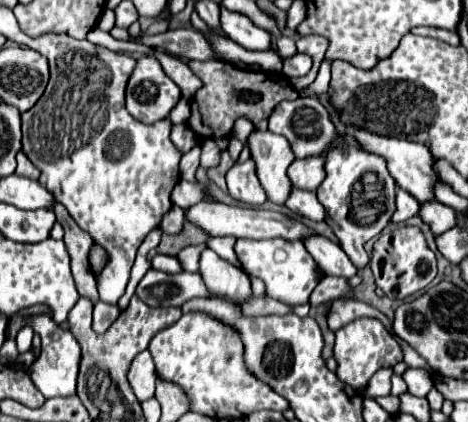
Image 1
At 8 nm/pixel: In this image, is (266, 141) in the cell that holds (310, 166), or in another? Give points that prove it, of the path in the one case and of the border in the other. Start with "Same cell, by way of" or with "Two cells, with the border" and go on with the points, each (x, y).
Two cells, with the border (292, 187), (291, 180), (288, 176), (288, 168), (289, 165), (291, 165), (291, 163), (296, 158)

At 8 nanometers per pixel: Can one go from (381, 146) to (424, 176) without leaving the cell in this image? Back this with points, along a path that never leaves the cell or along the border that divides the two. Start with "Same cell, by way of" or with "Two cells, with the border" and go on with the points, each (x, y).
Same cell, by way of (403, 163)

